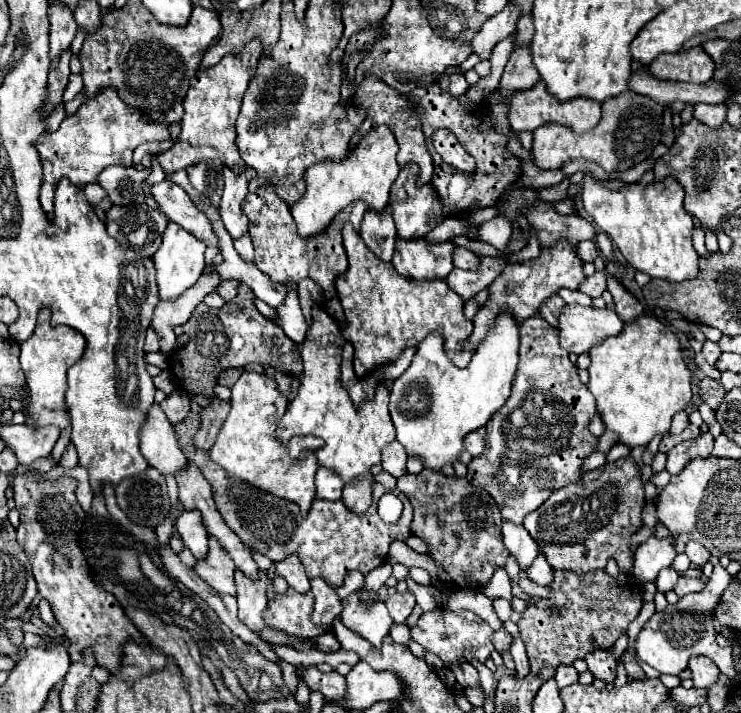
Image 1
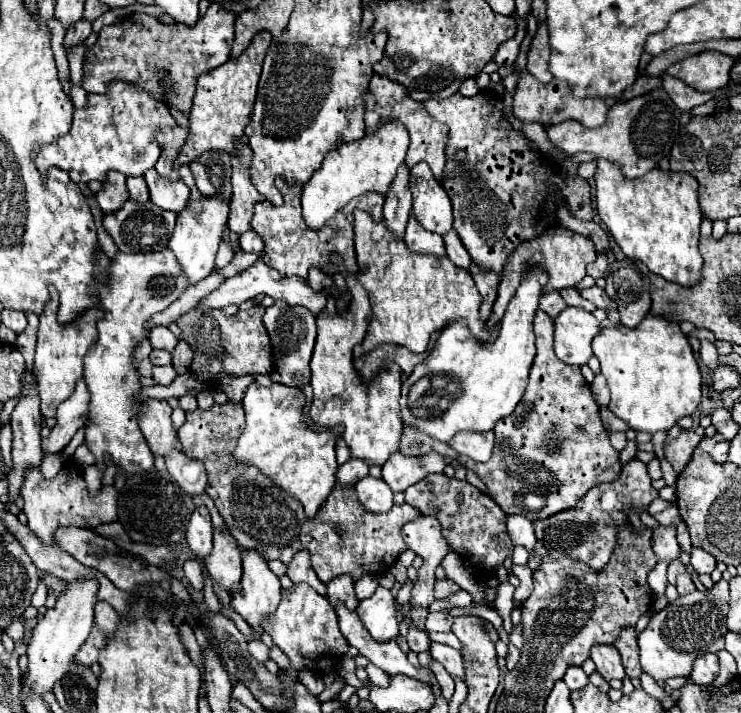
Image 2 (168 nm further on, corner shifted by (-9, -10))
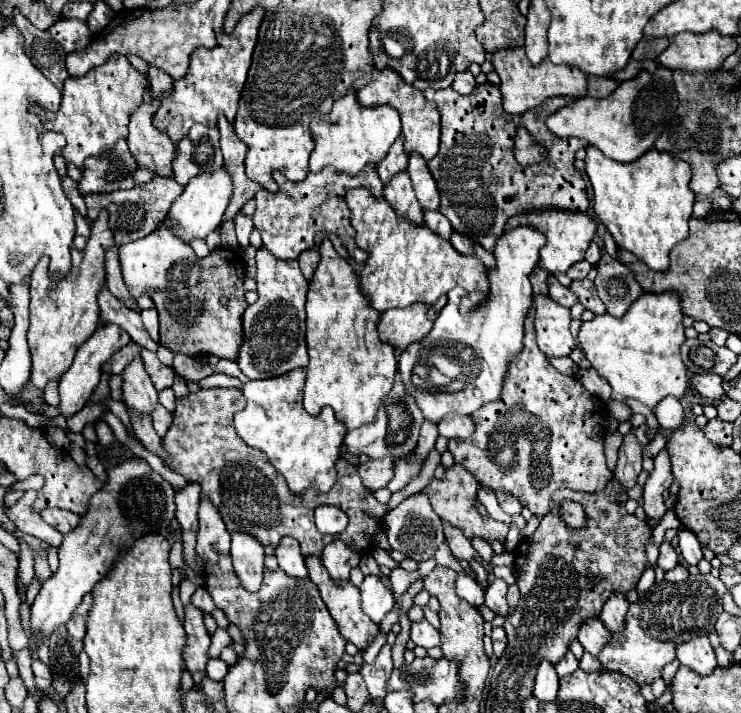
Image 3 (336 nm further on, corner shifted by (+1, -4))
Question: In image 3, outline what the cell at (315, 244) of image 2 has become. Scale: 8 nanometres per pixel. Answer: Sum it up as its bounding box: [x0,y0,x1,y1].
[252,167,354,259]

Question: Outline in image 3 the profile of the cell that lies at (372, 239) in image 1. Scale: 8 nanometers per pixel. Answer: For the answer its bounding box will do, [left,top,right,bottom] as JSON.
[378,137,408,185]

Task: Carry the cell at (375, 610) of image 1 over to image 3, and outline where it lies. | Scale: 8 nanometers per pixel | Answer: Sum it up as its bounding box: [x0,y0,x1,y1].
[360,575,394,623]

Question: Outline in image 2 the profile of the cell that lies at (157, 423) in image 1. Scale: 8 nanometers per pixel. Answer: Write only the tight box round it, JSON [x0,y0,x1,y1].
[138,399,178,455]

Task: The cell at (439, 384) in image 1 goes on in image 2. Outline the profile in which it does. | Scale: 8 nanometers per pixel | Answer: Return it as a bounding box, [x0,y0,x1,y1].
[402,267,548,441]

